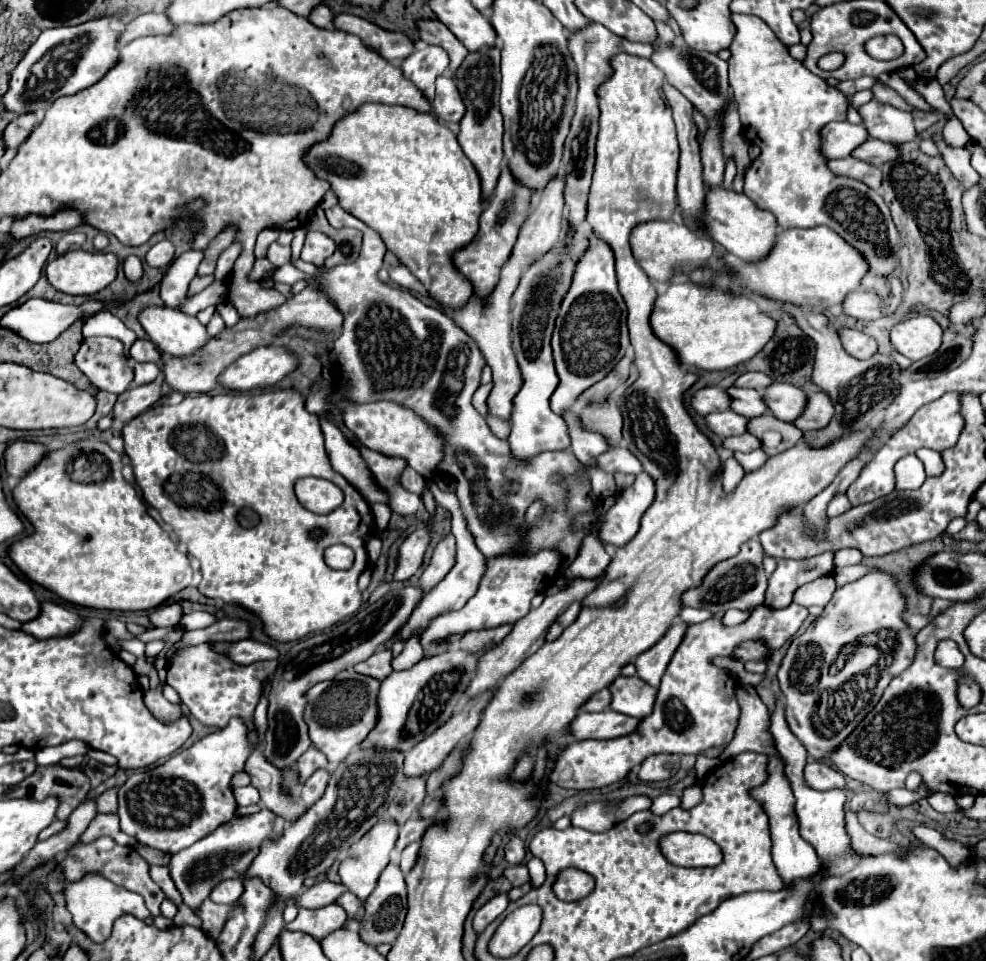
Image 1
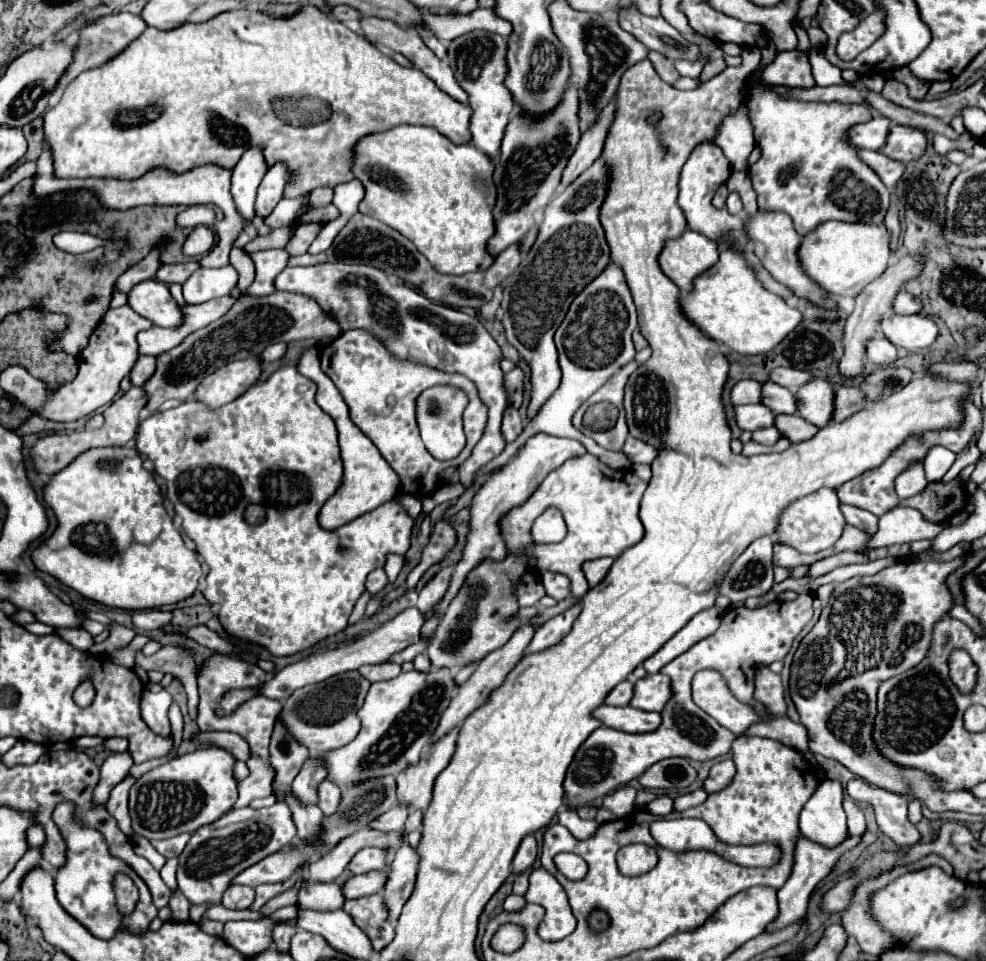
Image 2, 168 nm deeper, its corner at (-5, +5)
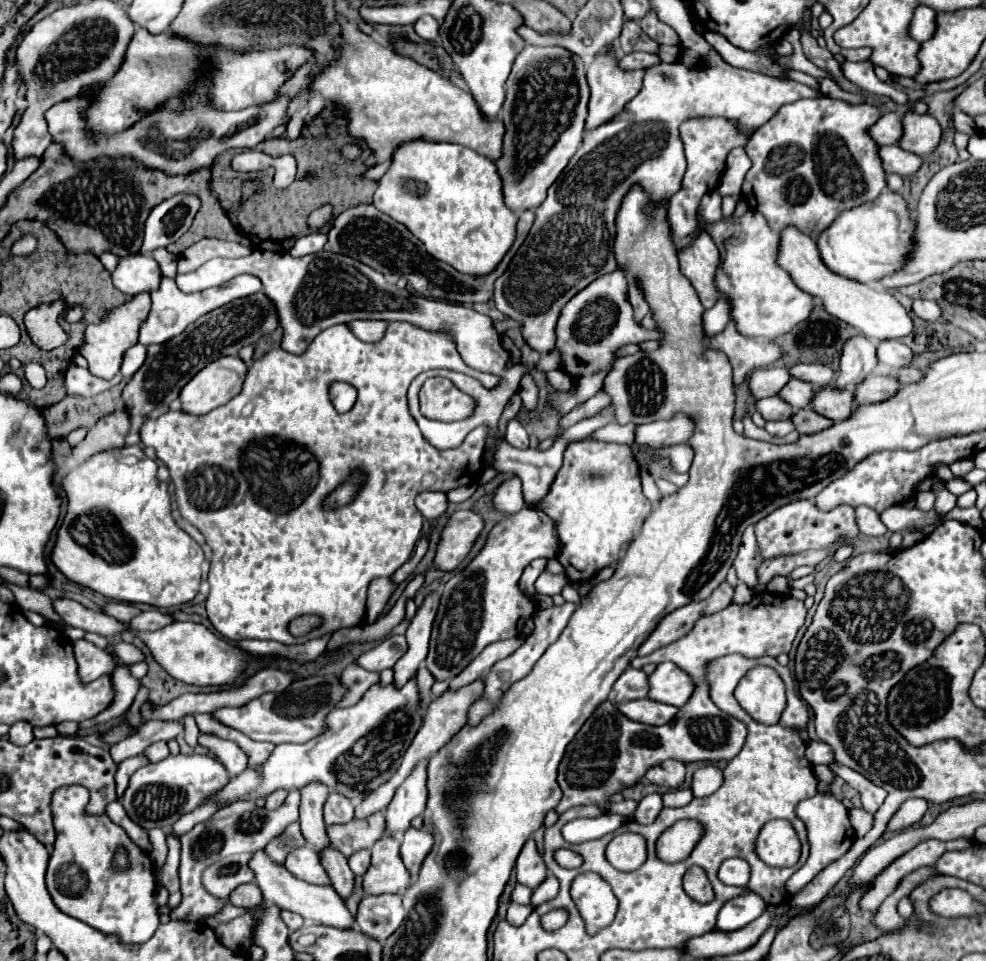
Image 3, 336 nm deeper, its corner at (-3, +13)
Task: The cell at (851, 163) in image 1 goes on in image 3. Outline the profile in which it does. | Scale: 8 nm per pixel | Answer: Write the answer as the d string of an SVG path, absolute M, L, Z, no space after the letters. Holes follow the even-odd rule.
M879 146L879 158L883 162L883 170L887 174L899 174L899 176L911 176L915 170L919 170L923 158L911 152L905 152L901 146Z

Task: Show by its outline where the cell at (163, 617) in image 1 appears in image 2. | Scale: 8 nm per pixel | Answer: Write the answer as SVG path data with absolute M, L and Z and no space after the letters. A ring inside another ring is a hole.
M143 610L143 612L131 614L133 626L139 630L155 630L155 628L171 622L171 618L173 618L171 612L161 612L161 610Z

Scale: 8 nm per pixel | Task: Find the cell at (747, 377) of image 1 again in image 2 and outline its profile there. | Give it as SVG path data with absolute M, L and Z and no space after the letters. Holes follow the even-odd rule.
M775 368L771 372L771 382L789 388L789 390L797 390L799 386L803 386L805 382L809 382L813 376L805 370L797 370L797 368Z

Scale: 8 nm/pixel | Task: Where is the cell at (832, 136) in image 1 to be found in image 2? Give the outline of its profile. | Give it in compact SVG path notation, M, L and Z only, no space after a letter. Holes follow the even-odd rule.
M877 114L873 120L853 126L849 130L849 136L855 146L861 146L865 150L881 150L887 142L889 128L891 128L891 120Z

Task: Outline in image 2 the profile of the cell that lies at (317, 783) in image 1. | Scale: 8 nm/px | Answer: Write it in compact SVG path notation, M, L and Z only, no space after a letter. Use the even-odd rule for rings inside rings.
M323 780L321 786L319 786L319 808L325 816L329 814L335 814L337 812L337 806L341 804L341 790L337 784L329 782L329 780Z

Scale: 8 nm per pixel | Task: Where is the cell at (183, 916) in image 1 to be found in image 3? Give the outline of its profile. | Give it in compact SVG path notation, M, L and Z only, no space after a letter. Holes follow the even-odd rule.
M303 846L287 856L285 868L299 880L305 880L309 884L317 886L329 886L331 880L327 878L327 872L323 870L317 852L311 850L311 846Z

